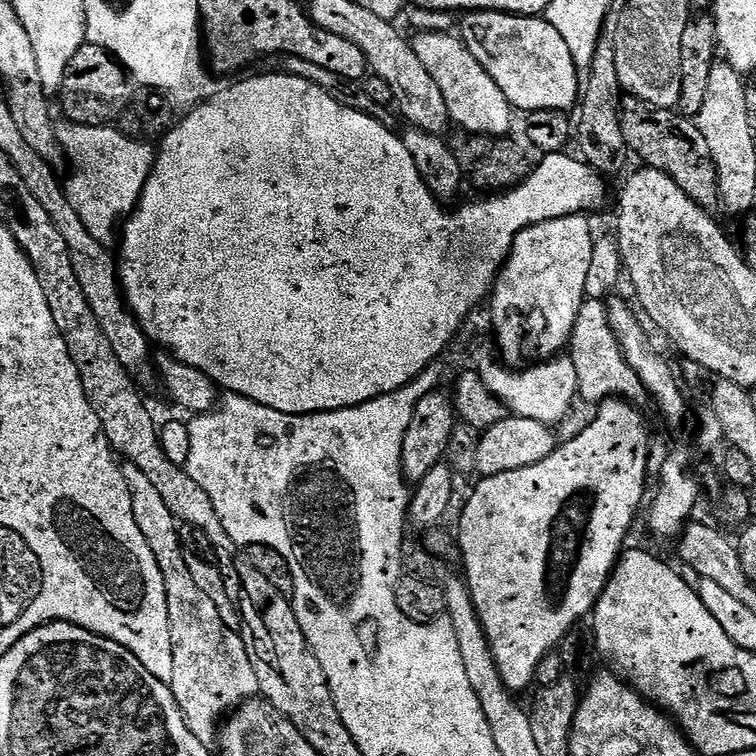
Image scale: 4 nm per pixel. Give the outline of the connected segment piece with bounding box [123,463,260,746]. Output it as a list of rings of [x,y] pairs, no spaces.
[[[133,464],[123,465],[126,486],[134,506],[134,522],[150,546],[150,554],[162,570],[162,582],[166,586],[166,602],[170,618],[170,642],[174,654],[174,678],[171,682],[172,693],[182,710],[182,718],[198,742],[215,745],[222,721],[246,700],[259,693],[260,679],[252,665],[249,645],[245,637],[235,631],[235,627],[225,624],[218,606],[202,594],[194,574],[190,574],[188,556],[179,538],[176,515],[166,506],[162,494]]]

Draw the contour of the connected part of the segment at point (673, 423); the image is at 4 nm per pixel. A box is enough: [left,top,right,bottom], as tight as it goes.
[607,299,688,428]

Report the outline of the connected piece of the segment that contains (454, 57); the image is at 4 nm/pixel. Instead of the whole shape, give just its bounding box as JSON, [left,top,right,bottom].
[410,31,514,137]

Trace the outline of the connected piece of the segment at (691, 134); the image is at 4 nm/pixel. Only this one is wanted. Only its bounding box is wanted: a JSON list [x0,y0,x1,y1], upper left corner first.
[620,95,721,210]

